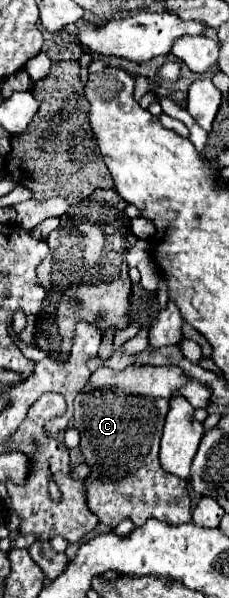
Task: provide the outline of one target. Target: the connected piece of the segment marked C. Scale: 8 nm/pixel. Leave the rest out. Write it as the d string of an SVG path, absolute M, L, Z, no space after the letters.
M131 364L125 370L111 370L107 366L99 366L83 392L79 394L79 402L75 402L75 428L81 434L81 450L83 458L91 468L91 474L85 478L85 498L89 510L99 518L107 528L117 528L125 518L131 518L135 526L141 526L147 518L157 518L171 526L181 526L191 522L191 498L187 492L187 482L163 472L159 464L159 440L163 430L163 420L169 410L169 398L181 392L187 400L191 400L193 408L201 408L209 404L209 390L199 382L189 382L185 374L177 366L137 366Z

